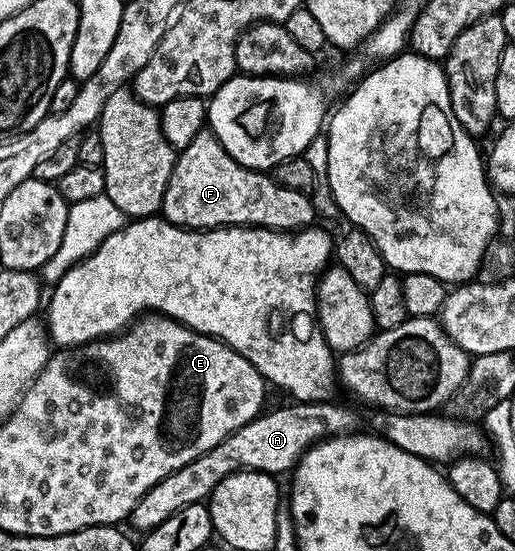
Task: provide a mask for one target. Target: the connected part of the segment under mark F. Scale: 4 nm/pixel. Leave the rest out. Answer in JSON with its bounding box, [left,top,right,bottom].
[161,128,316,230]

